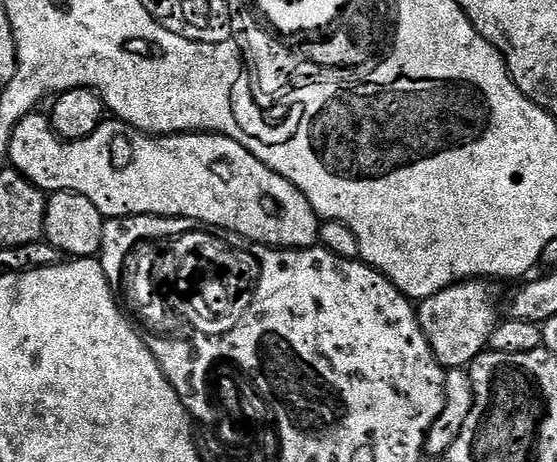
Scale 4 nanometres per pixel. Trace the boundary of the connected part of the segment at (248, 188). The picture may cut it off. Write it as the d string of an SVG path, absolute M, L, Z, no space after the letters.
M42 112L27 116L17 128L16 138L23 140L21 172L38 189L48 194L78 193L89 199L104 218L112 217L188 217L204 225L228 229L239 237L246 237L256 245L273 249L309 249L320 244L321 218L309 199L297 186L279 173L261 163L241 143L220 133L180 133L178 135L152 135L134 129L118 119L104 120L102 125L80 141L64 143L59 140L51 122Z

